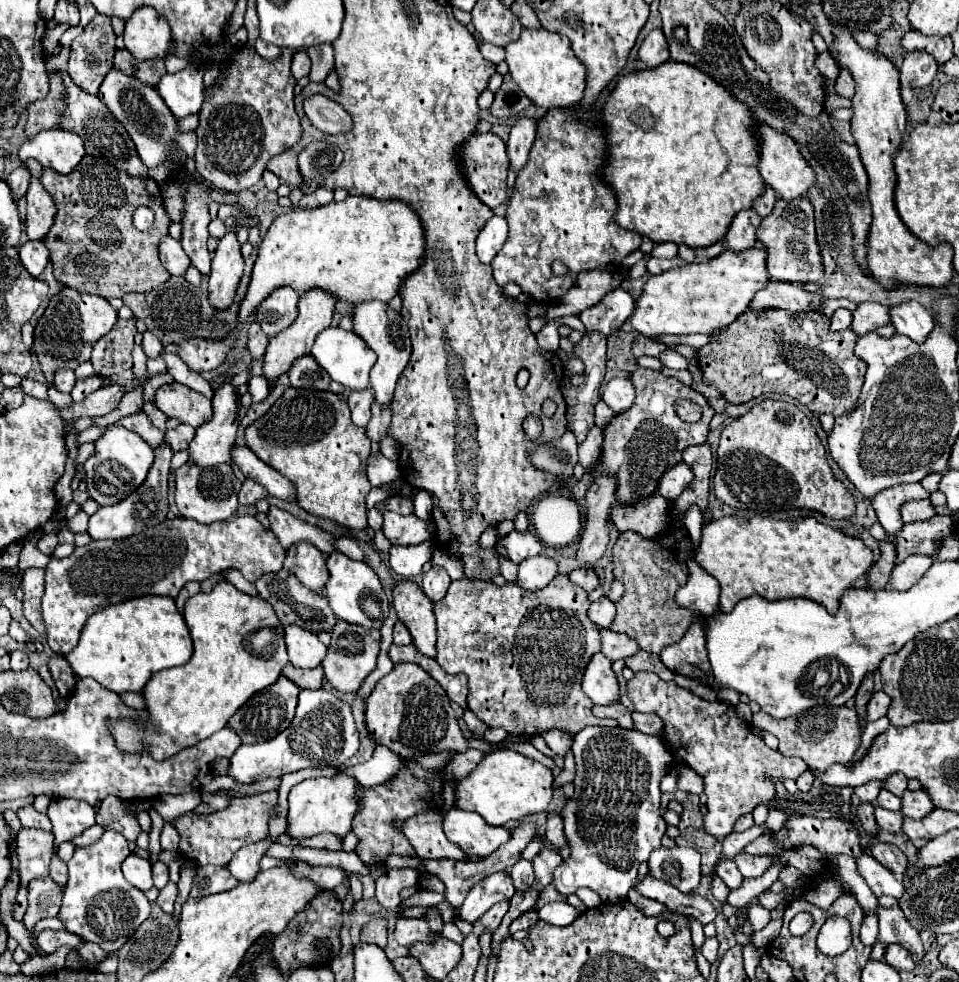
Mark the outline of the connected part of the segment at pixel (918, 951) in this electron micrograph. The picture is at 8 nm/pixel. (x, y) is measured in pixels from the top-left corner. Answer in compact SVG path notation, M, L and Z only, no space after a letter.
M879 906L875 914L879 918L879 940L885 944L893 944L893 942L901 944L911 952L917 964L923 964L921 960L925 956L925 950L919 932L905 920L899 906L891 906L891 908Z

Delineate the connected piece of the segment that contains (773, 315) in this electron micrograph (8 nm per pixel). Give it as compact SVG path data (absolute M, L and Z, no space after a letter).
M763 310L741 314L731 326L715 332L715 340L699 350L707 384L719 388L731 404L743 404L763 394L783 394L799 400L811 412L843 416L855 408L867 366L853 352L855 332L829 330L831 320L817 312Z

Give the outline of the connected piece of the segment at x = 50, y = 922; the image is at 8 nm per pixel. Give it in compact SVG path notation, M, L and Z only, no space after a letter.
M53 916L53 918L43 918L41 922L37 922L37 926L35 926L35 936L41 932L41 930L45 930L45 928L53 929L53 930L64 930L64 924L59 919L59 916Z

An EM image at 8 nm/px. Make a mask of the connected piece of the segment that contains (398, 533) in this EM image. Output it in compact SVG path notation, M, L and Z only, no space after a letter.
M385 512L383 534L395 546L411 546L433 538L433 522L419 520L417 516L401 516L395 512Z

